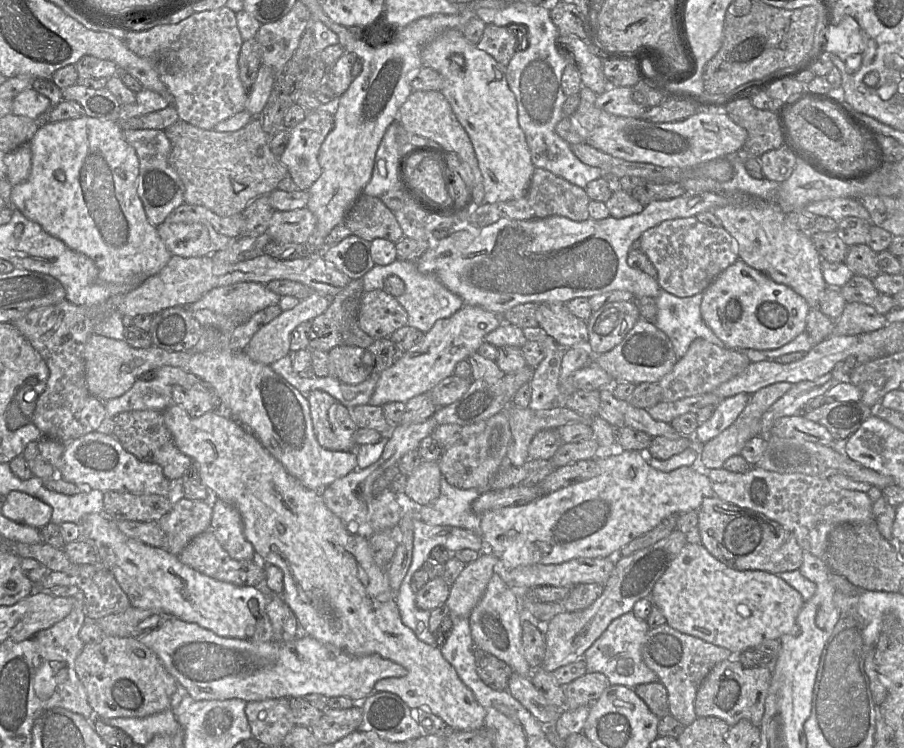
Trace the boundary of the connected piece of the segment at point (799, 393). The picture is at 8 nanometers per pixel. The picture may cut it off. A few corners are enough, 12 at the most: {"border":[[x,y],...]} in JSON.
{"border":[[831,373],[801,381],[762,415],[758,436],[774,423],[802,414],[804,406],[840,382]]}

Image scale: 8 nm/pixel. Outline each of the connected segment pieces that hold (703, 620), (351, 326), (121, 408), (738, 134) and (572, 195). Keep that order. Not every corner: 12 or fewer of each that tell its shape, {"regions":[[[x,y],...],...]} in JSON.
{"regions":[[[687,543],[649,598],[669,626],[734,655],[796,629],[777,574]],[[352,279],[311,320],[308,349],[368,349],[359,327],[362,280]],[[138,379],[104,403],[97,429],[112,435],[114,417],[132,410],[163,411],[172,386]],[[583,86],[585,143],[688,169],[736,155],[747,131],[722,112],[654,123],[610,114]],[[535,168],[523,197],[474,206],[464,228],[501,218],[590,218],[586,189]]]}

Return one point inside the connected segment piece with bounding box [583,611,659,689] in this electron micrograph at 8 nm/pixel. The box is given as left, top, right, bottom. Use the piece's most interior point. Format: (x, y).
(623, 638)

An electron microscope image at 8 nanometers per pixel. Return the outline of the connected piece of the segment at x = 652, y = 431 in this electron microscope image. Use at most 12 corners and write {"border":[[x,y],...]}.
{"border":[[627,401],[624,427],[652,438],[683,436],[669,423],[653,419]]}

